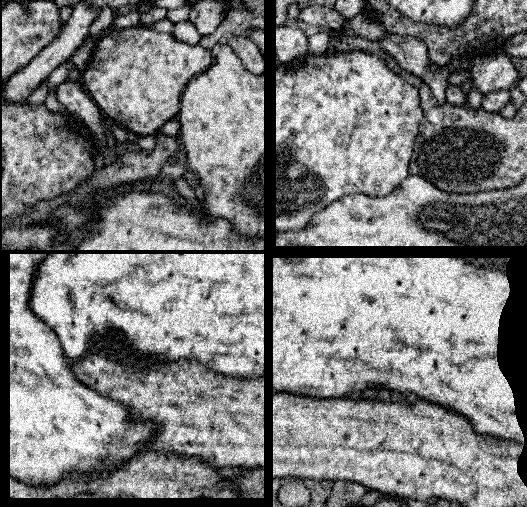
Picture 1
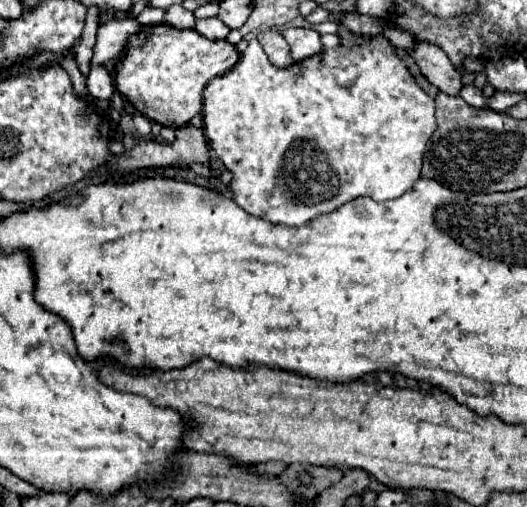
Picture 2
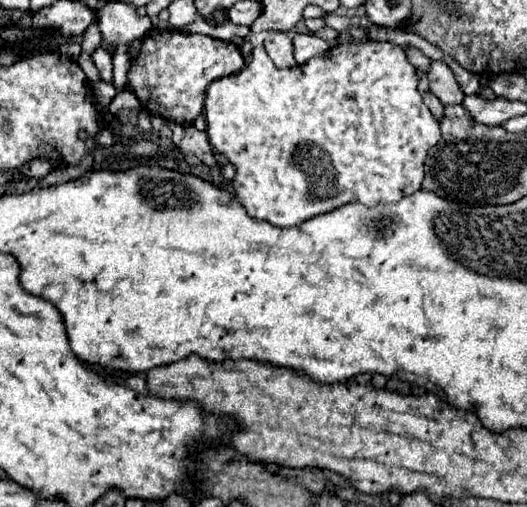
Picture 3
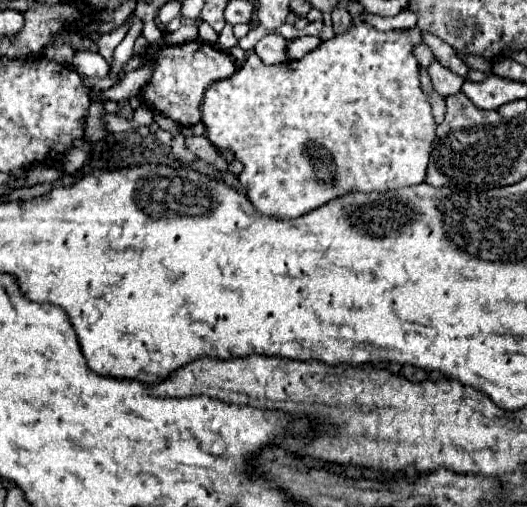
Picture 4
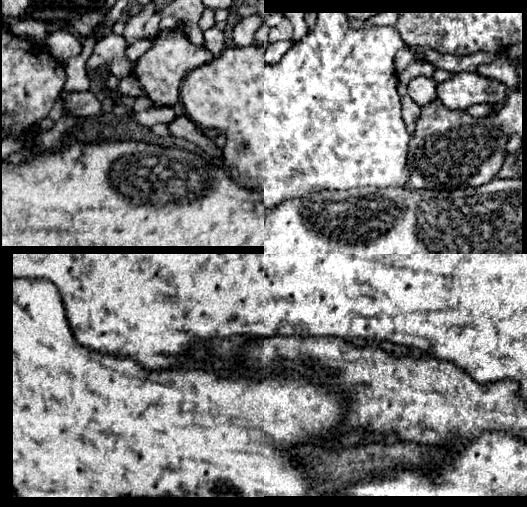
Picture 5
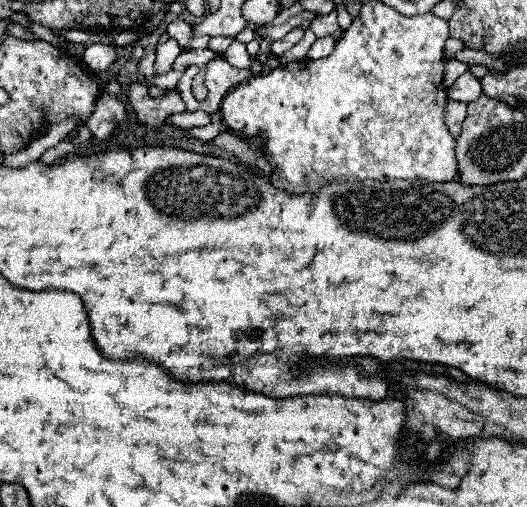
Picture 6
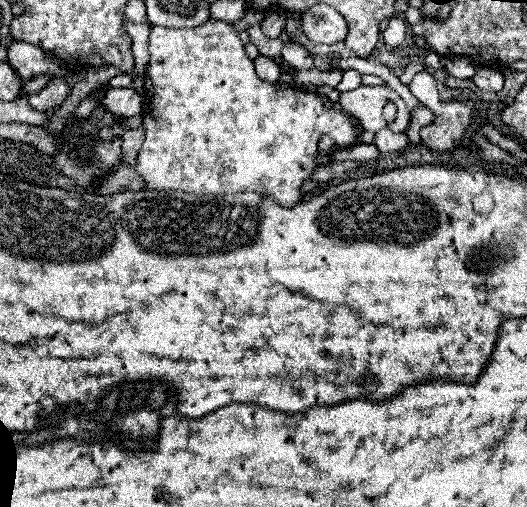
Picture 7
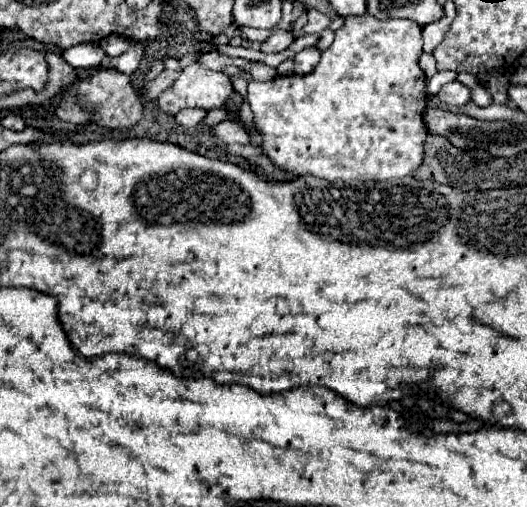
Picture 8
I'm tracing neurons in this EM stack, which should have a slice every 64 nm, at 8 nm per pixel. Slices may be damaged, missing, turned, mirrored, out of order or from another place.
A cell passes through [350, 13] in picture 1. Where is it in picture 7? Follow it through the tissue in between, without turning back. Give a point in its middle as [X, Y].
[180, 4]

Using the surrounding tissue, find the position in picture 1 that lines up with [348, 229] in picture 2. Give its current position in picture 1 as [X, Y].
[337, 229]

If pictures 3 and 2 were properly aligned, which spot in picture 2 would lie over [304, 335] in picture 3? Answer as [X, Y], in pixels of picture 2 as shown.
[314, 331]

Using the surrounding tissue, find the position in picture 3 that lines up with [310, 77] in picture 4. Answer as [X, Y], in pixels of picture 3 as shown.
[314, 81]

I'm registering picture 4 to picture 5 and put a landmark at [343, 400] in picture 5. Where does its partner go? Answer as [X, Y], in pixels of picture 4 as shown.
[365, 422]

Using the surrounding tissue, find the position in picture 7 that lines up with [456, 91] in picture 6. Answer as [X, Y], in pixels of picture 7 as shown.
[131, 102]

